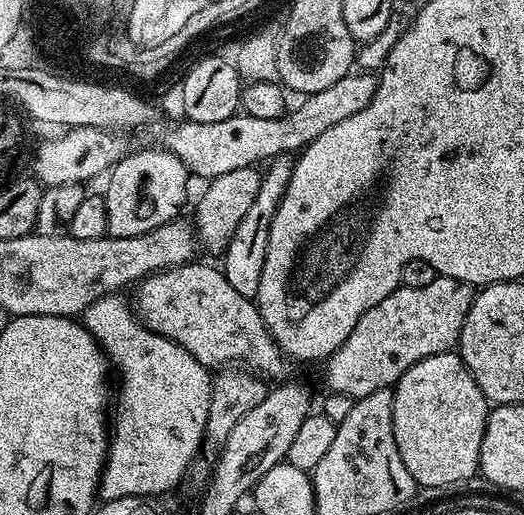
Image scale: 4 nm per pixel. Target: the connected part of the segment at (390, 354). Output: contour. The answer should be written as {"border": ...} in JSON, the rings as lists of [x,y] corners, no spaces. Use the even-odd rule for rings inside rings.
{"border":[[[438,276],[431,280],[424,288],[407,288],[398,286],[391,296],[379,300],[375,308],[367,308],[363,316],[359,316],[359,324],[351,328],[351,336],[343,340],[343,344],[328,355],[325,366],[325,382],[328,389],[335,394],[346,394],[354,400],[363,396],[371,396],[371,392],[390,389],[397,384],[397,379],[407,372],[419,360],[427,360],[436,354],[450,353],[461,341],[463,320],[473,303],[474,287],[466,282],[456,282],[454,278]]]}

